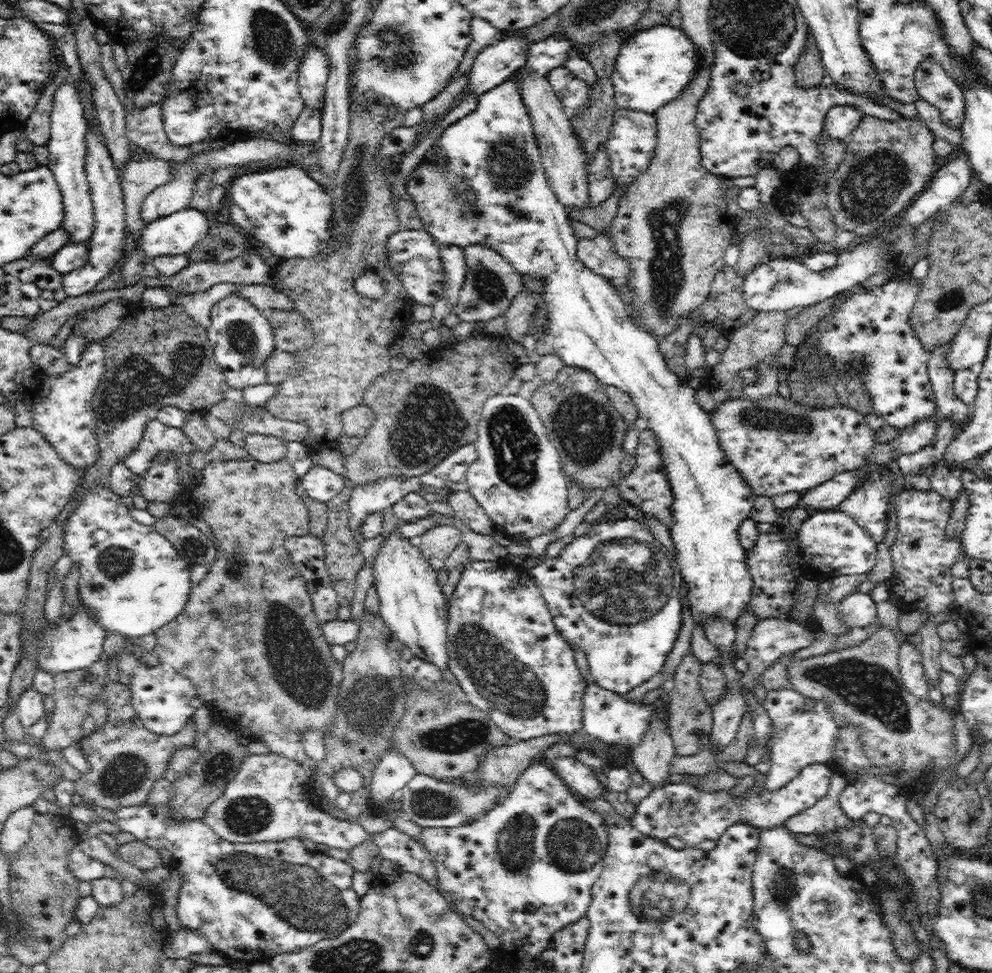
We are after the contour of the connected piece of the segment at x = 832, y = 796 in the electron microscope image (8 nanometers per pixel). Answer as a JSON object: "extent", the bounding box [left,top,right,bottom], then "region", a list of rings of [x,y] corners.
{"extent":[784,770,854,834],"region":[[[834,770],[826,796],[812,808],[806,808],[785,820],[784,825],[794,834],[824,834],[850,828],[854,821],[840,808],[839,796],[850,782],[840,770]]]}

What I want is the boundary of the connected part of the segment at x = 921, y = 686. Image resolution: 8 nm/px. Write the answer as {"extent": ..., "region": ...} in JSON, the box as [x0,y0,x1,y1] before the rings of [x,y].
{"extent":[898,642,929,700],"region":[[[904,642],[898,650],[899,670],[904,685],[910,689],[912,695],[922,700],[929,699],[929,686],[923,670],[921,650],[914,644]]]}

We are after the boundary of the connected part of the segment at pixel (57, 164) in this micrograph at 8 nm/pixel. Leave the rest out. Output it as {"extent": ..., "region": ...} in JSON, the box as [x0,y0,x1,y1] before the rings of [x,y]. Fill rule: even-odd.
{"extent":[46,82,96,244],"region":[[[64,82],[56,88],[50,115],[51,135],[46,144],[49,148],[47,166],[54,173],[54,178],[61,191],[61,202],[63,203],[61,227],[67,232],[69,242],[74,244],[87,244],[94,232],[94,222],[96,222],[89,182],[85,173],[86,133],[89,124],[84,118],[82,99],[83,95],[78,92],[73,83]]]}

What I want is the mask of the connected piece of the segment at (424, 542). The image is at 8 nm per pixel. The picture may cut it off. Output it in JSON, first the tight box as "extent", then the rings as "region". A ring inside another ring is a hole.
{"extent":[417,525,462,571],"region":[[[447,525],[434,526],[417,539],[417,545],[422,551],[422,556],[437,571],[443,568],[446,558],[462,542],[461,530]]]}

